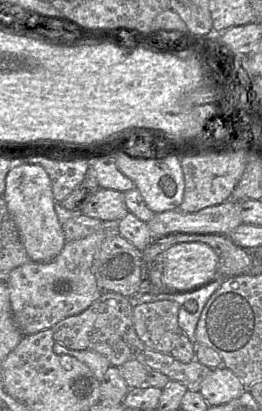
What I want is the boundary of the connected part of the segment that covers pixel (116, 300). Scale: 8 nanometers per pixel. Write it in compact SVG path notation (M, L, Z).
M103 292L93 304L81 313L66 317L51 330L55 342L71 350L91 350L105 356L112 366L119 367L127 361L137 360L148 369L166 375L171 381L182 383L187 390L199 392L202 381L212 371L196 360L183 363L170 354L156 352L147 347L137 336L132 321L133 307L127 297L118 293Z

